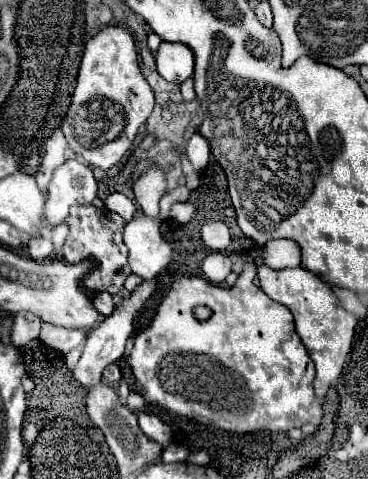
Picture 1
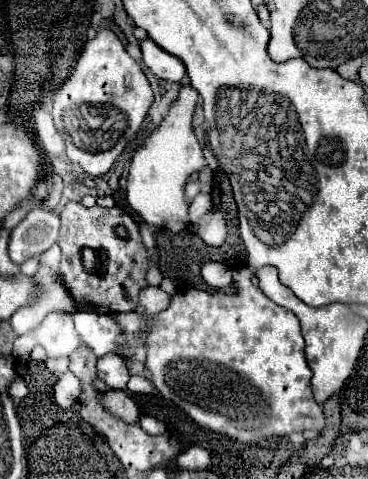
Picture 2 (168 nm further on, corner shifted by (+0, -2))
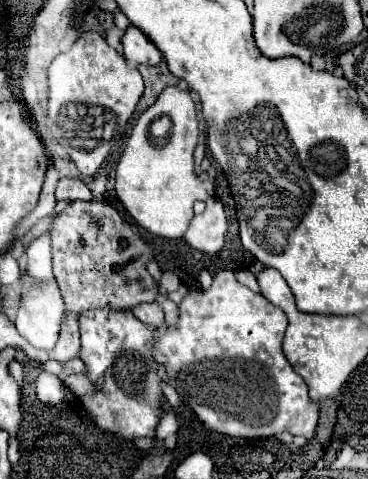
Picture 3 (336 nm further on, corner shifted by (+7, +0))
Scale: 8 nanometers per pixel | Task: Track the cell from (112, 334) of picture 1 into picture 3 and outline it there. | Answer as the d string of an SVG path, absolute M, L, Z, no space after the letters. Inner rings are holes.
M40 373L34 381L34 387L36 387L36 395L42 403L48 403L48 405L58 405L66 399L66 385L52 373Z

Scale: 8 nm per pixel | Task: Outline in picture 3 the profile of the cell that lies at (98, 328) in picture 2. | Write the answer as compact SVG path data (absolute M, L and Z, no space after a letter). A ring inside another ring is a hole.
M90 309L80 313L80 359L86 365L86 377L96 385L94 393L86 393L80 397L84 411L92 417L94 425L104 433L114 433L124 439L140 439L140 437L156 437L156 427L160 415L164 411L164 401L160 397L162 391L162 377L158 377L160 363L152 357L152 343L154 343L156 327L146 325L134 317L132 311L118 311L118 309Z

